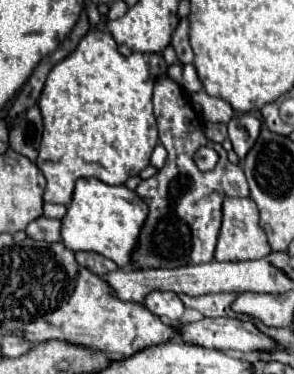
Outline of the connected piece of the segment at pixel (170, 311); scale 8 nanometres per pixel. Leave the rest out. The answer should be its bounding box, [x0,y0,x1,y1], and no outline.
[144,292,184,322]

